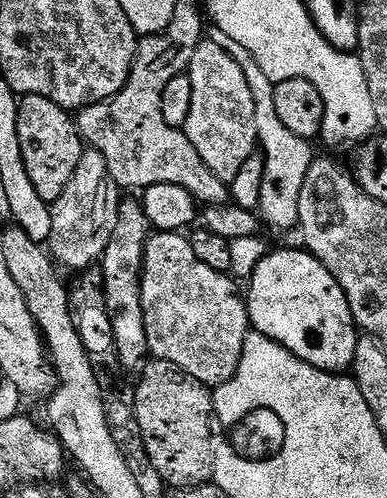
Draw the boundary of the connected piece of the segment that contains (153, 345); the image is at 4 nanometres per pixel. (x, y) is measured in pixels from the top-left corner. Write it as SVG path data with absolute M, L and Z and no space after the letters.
M172 231L151 234L142 253L138 285L149 354L168 361L171 367L178 367L185 375L207 385L217 385L229 379L242 356L242 341L251 330L246 300L234 284L235 280L229 274L208 269L192 253L192 245L185 234Z

